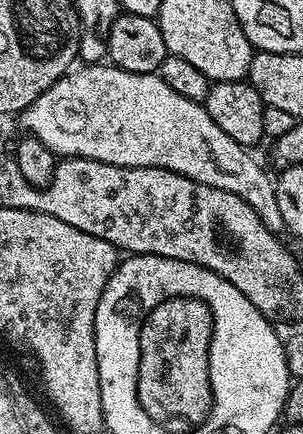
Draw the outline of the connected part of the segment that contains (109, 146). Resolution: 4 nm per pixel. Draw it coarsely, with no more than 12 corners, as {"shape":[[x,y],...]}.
{"shape":[[75,68],[18,119],[55,158],[156,167],[287,232],[272,177],[158,73]]}

